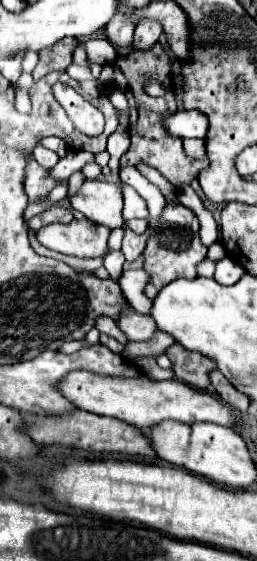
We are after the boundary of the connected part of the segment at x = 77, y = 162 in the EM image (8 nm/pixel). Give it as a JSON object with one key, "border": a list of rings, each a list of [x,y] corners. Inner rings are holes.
{"border":[[[70,150],[67,156],[61,158],[50,171],[50,175],[58,181],[68,180],[73,173],[80,171],[84,165],[90,162],[95,162],[94,154]]]}

